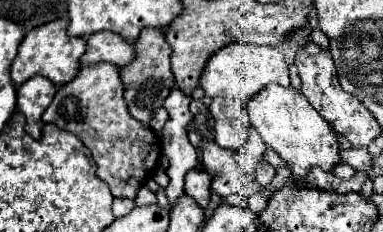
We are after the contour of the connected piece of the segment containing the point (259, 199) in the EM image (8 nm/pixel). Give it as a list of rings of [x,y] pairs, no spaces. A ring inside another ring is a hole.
[[[268,186],[268,188],[264,188],[262,192],[250,196],[250,198],[248,198],[248,208],[250,208],[252,212],[260,214],[262,208],[266,208],[266,204],[268,204],[268,196],[270,196],[270,194],[272,194],[272,188]]]

